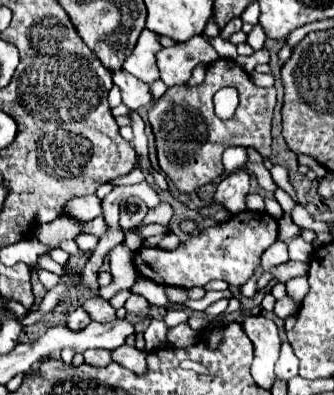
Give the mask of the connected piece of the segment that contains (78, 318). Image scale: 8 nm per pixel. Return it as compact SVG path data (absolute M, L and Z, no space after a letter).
M82 306L72 310L68 316L68 328L72 328L72 330L80 330L80 328L88 326L90 322L92 322L92 318L90 318L90 314L86 314L86 310Z

